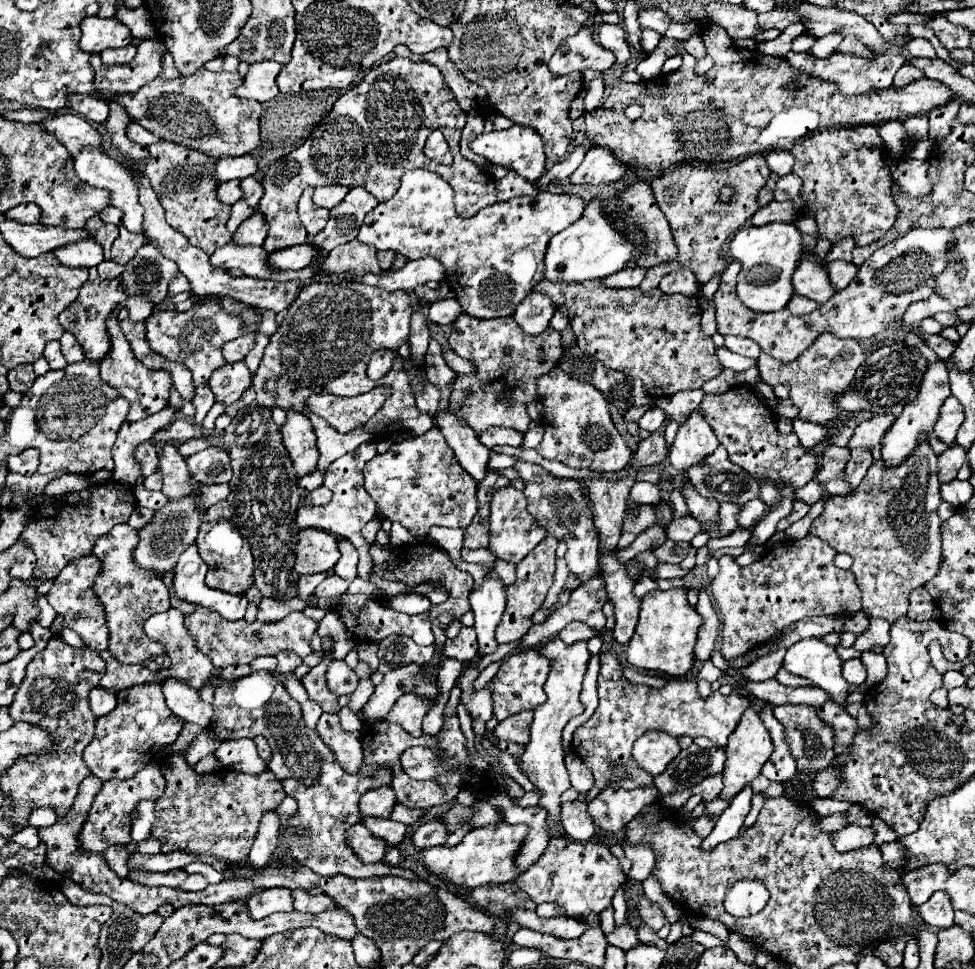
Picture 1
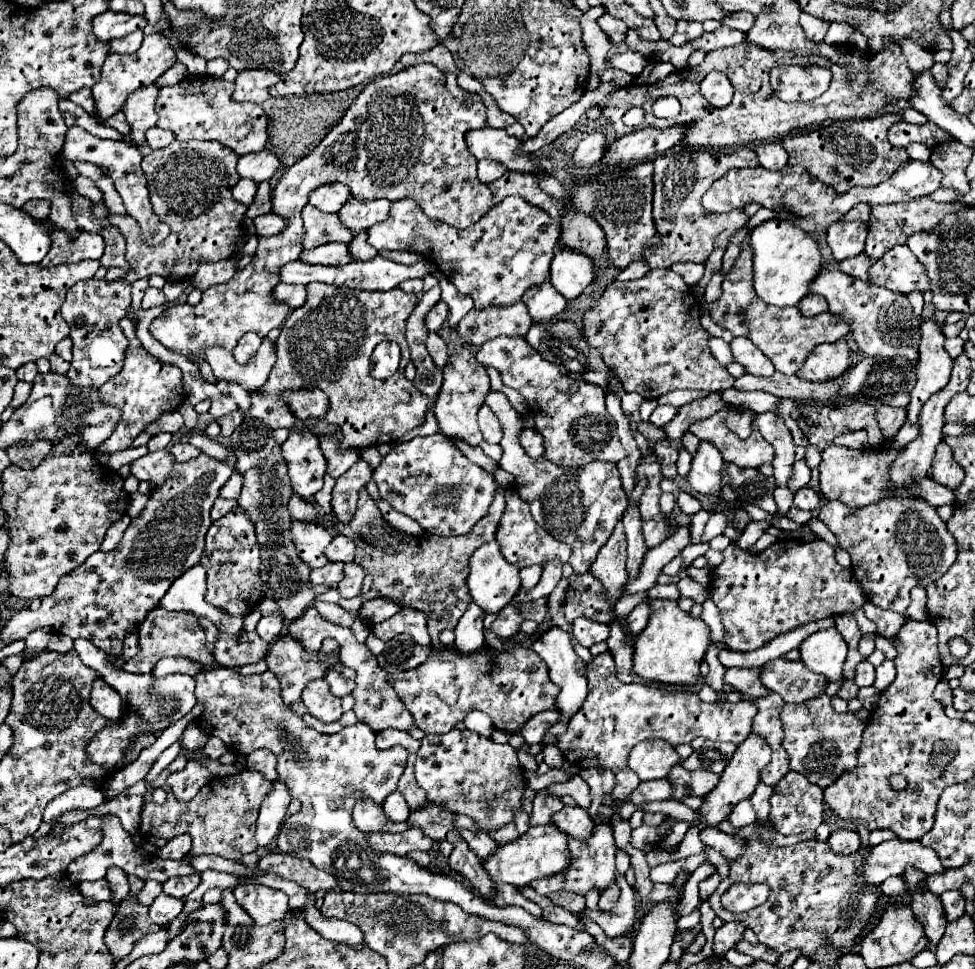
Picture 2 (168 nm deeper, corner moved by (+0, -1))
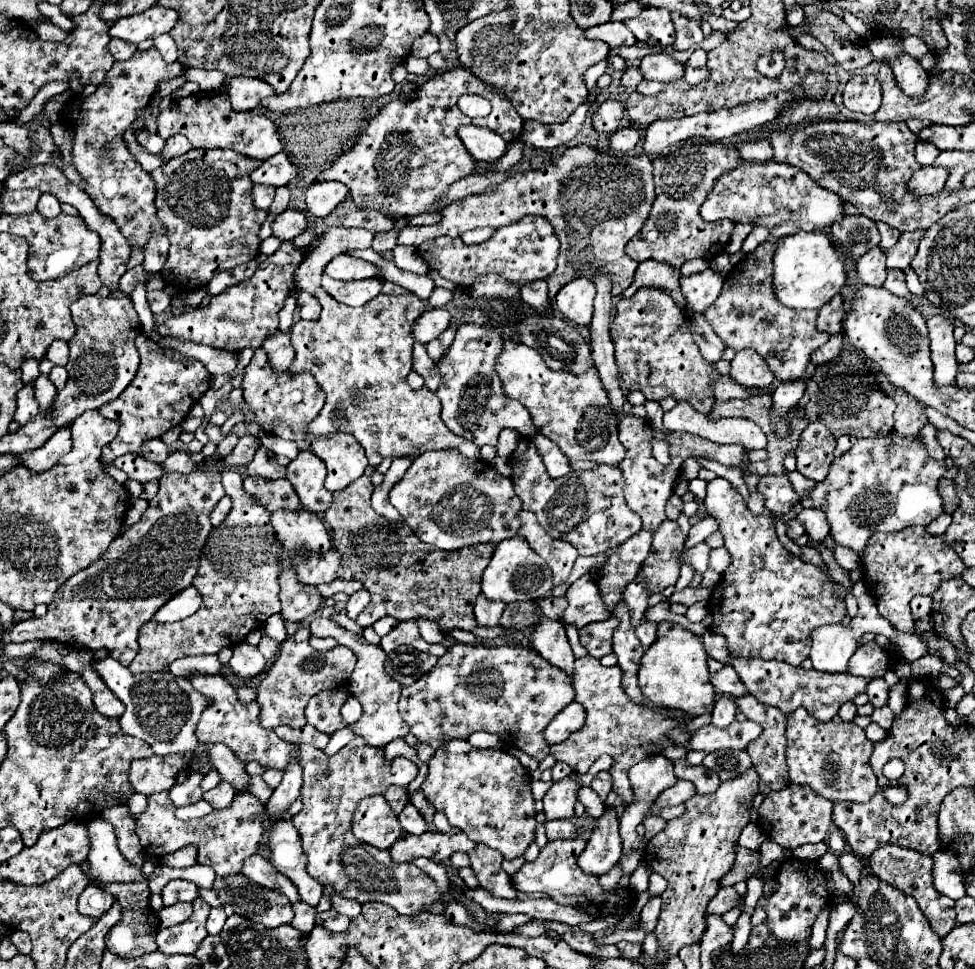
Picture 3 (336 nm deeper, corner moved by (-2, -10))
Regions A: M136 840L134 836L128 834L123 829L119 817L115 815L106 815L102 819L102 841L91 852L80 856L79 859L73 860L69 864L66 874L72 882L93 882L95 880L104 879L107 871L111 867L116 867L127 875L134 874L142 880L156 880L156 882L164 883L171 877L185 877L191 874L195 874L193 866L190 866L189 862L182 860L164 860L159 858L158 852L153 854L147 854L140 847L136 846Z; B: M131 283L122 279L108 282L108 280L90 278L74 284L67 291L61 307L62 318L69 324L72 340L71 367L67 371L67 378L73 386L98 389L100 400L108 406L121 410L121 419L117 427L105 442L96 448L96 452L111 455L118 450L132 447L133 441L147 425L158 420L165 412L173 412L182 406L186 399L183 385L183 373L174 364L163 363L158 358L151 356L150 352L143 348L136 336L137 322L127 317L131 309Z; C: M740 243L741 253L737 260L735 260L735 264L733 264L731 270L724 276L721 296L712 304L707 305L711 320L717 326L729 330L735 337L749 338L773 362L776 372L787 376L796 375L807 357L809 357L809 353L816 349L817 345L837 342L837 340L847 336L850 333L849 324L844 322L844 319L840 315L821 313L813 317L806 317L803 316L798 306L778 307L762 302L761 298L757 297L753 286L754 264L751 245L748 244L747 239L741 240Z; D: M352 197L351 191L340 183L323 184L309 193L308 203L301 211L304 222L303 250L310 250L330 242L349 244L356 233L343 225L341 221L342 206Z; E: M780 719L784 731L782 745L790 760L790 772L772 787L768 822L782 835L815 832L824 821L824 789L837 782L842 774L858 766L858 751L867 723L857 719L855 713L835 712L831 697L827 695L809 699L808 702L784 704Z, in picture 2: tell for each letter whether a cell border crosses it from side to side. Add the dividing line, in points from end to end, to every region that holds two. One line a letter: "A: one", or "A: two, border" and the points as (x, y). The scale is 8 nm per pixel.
A: one
B: two, border (126, 317), (123, 317), (119, 323), (128, 342), (123, 365), (117, 373), (98, 389)
C: one
D: two, border (308, 203), (322, 211), (340, 213)
E: two, border (790, 771), (794, 770), (802, 773), (811, 782), (824, 788)

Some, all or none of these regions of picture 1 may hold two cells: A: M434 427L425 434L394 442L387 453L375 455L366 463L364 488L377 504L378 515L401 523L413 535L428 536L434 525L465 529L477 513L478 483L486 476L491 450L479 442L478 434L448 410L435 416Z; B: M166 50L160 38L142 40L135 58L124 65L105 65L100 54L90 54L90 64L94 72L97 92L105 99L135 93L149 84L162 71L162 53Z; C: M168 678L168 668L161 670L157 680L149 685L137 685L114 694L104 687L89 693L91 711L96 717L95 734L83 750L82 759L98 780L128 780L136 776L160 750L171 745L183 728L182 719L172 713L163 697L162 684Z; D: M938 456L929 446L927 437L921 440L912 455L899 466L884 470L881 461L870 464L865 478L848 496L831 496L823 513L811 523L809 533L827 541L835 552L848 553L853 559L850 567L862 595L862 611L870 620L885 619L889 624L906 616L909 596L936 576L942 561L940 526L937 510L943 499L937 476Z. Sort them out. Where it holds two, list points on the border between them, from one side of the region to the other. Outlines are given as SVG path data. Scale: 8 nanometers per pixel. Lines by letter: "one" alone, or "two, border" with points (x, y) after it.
A: two, border (435, 424), (444, 436), (457, 463), (477, 483)
B: one
C: two, border (116, 694), (116, 704), (114, 707), (106, 714), (96, 718)
D: one

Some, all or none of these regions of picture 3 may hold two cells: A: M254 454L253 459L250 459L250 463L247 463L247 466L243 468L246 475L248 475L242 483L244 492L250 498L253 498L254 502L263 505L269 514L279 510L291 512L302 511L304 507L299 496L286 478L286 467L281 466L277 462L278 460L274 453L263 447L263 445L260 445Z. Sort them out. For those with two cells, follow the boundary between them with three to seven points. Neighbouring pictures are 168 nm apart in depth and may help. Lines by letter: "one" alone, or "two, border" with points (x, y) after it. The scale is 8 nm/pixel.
A: two, border (248, 476), (261, 476), (271, 480), (286, 478)

